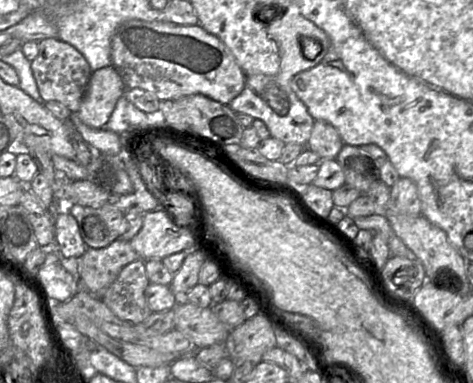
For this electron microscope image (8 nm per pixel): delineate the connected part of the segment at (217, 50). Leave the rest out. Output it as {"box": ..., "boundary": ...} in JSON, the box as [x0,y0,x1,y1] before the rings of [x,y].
{"box":[111,20,246,105],"boundary":[[[129,20],[121,24],[112,37],[111,61],[126,89],[146,90],[160,101],[175,101],[186,96],[202,94],[229,105],[243,91],[246,83],[246,75],[232,53],[218,37],[205,31],[201,25],[180,26],[166,21]]]}

